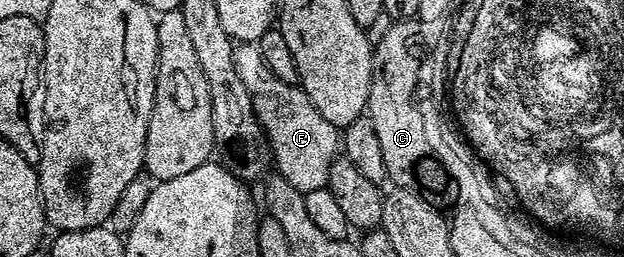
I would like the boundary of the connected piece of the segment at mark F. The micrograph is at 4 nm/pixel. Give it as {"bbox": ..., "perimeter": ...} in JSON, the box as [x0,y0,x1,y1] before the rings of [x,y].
{"bbox":[234,42,340,194],"perimeter":[[[257,42],[237,43],[234,47],[234,63],[244,88],[248,88],[252,96],[258,123],[270,139],[272,162],[277,173],[303,194],[327,189],[330,169],[340,154],[339,127],[333,126],[324,120],[324,116],[320,116],[320,112],[316,112],[301,85],[280,80],[280,76],[268,68]]]}

